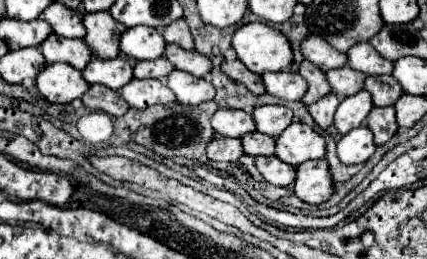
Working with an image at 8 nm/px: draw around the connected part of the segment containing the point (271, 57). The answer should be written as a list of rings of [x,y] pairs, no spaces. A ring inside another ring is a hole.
[[[250,22],[234,32],[232,48],[248,70],[256,74],[280,72],[292,64],[292,48],[286,36],[264,22]]]

